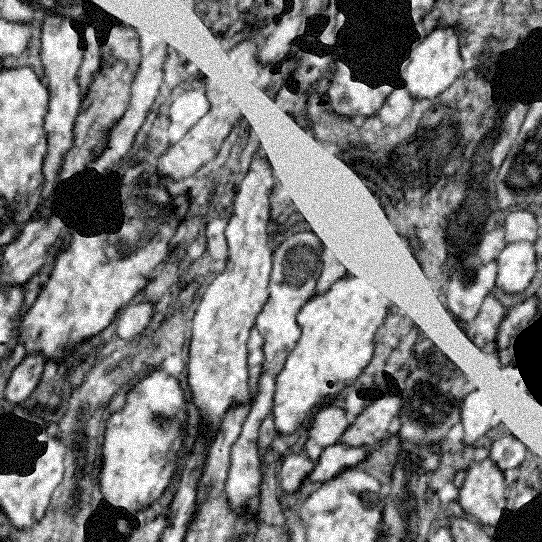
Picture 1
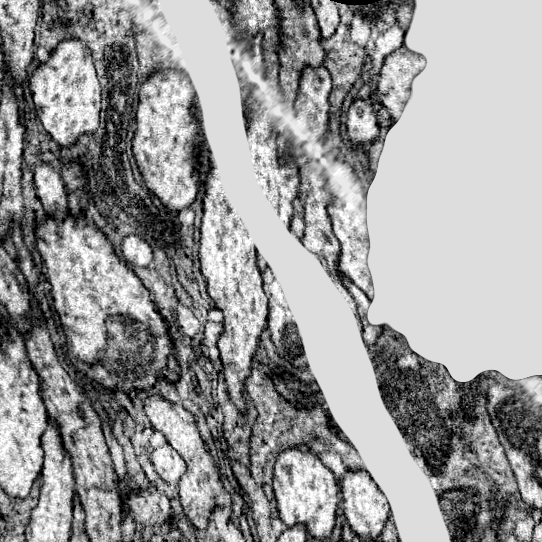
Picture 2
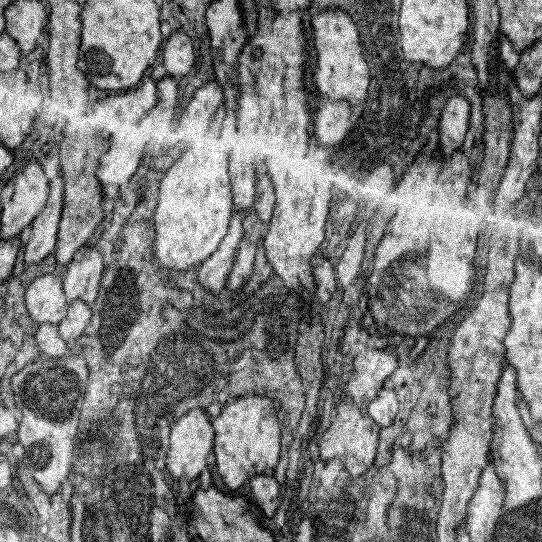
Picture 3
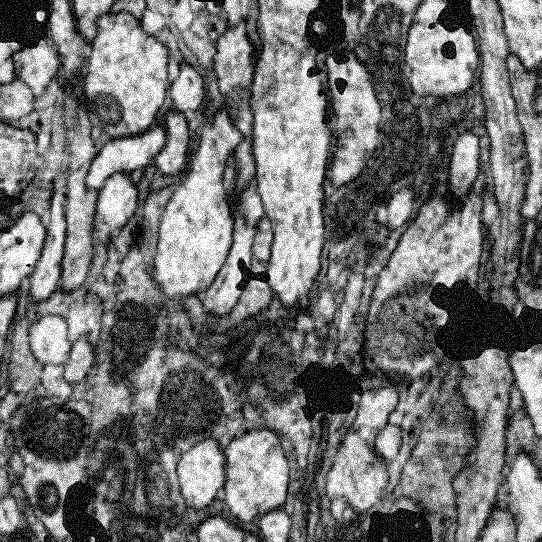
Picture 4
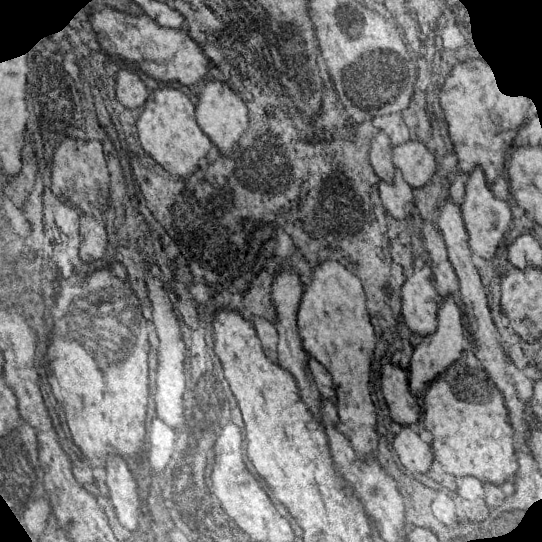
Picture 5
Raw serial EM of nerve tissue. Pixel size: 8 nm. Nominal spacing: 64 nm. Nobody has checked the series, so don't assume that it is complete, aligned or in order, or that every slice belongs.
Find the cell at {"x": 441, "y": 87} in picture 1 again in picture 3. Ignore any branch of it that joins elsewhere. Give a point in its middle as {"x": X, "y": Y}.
{"x": 192, "y": 436}

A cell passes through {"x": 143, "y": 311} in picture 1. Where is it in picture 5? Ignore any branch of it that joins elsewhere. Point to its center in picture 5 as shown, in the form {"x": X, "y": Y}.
{"x": 161, "y": 435}

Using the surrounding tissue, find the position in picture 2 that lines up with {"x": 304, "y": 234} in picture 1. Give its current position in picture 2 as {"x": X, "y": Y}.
{"x": 296, "y": 376}

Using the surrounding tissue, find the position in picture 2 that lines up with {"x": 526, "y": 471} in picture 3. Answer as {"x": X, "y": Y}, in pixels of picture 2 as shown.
{"x": 40, "y": 541}

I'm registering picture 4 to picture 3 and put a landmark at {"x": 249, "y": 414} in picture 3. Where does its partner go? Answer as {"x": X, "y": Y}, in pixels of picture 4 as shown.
{"x": 255, "y": 450}

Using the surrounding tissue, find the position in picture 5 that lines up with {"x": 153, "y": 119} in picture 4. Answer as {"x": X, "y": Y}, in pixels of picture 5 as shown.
{"x": 425, "y": 401}

